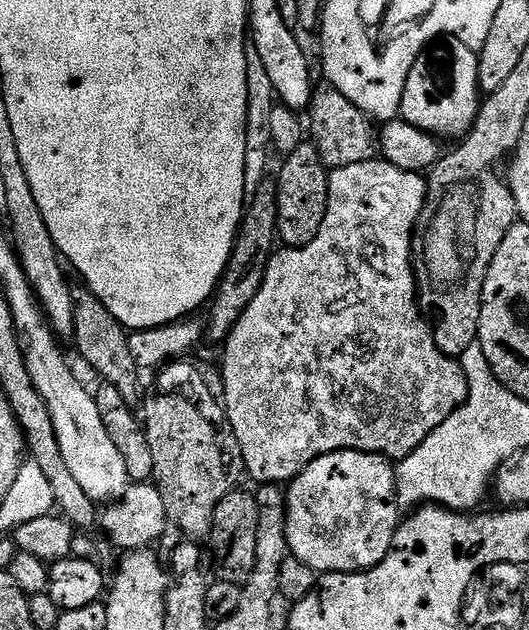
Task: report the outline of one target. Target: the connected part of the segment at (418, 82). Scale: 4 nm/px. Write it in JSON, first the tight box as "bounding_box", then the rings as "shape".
{"bounding_box":[400,40,482,140],"shape":[[[456,40],[438,41],[430,45],[427,52],[422,52],[403,88],[400,112],[403,121],[441,140],[464,139],[472,130],[482,104],[482,99],[477,98],[477,94],[482,93],[477,55],[478,51]]]}

